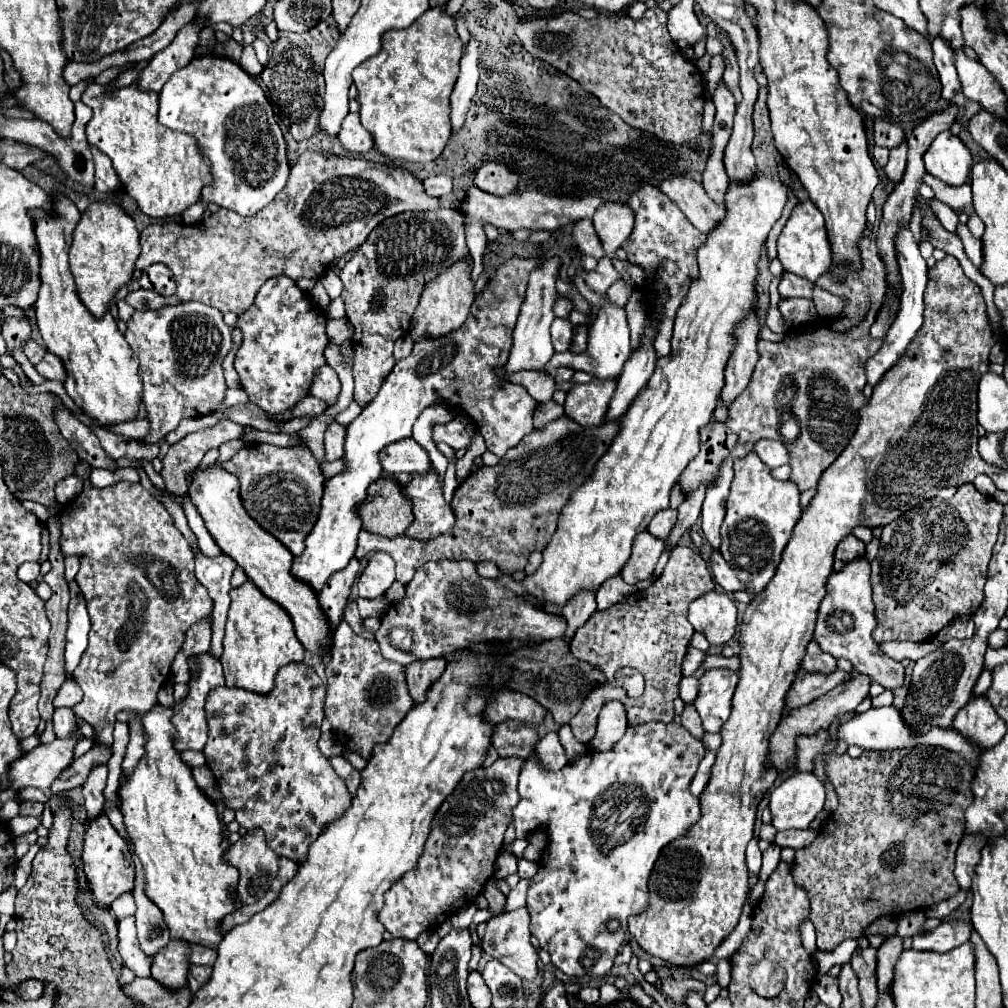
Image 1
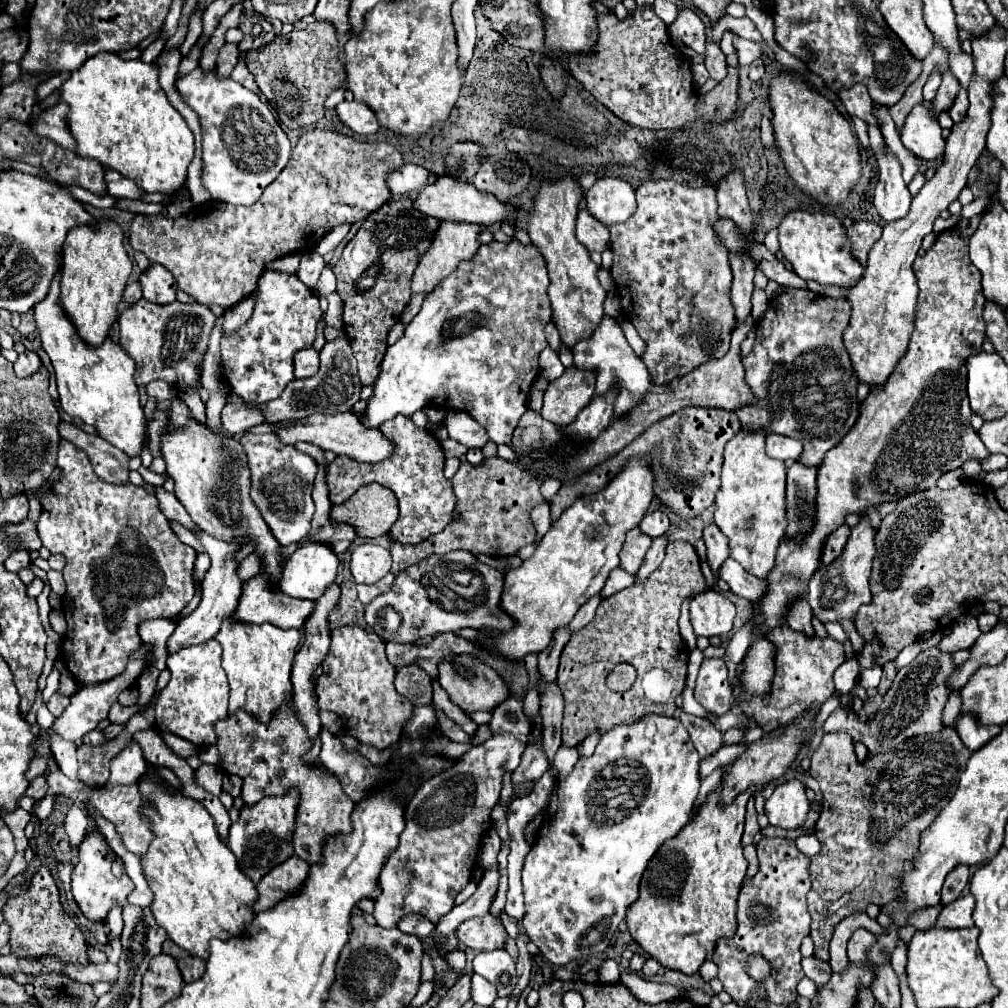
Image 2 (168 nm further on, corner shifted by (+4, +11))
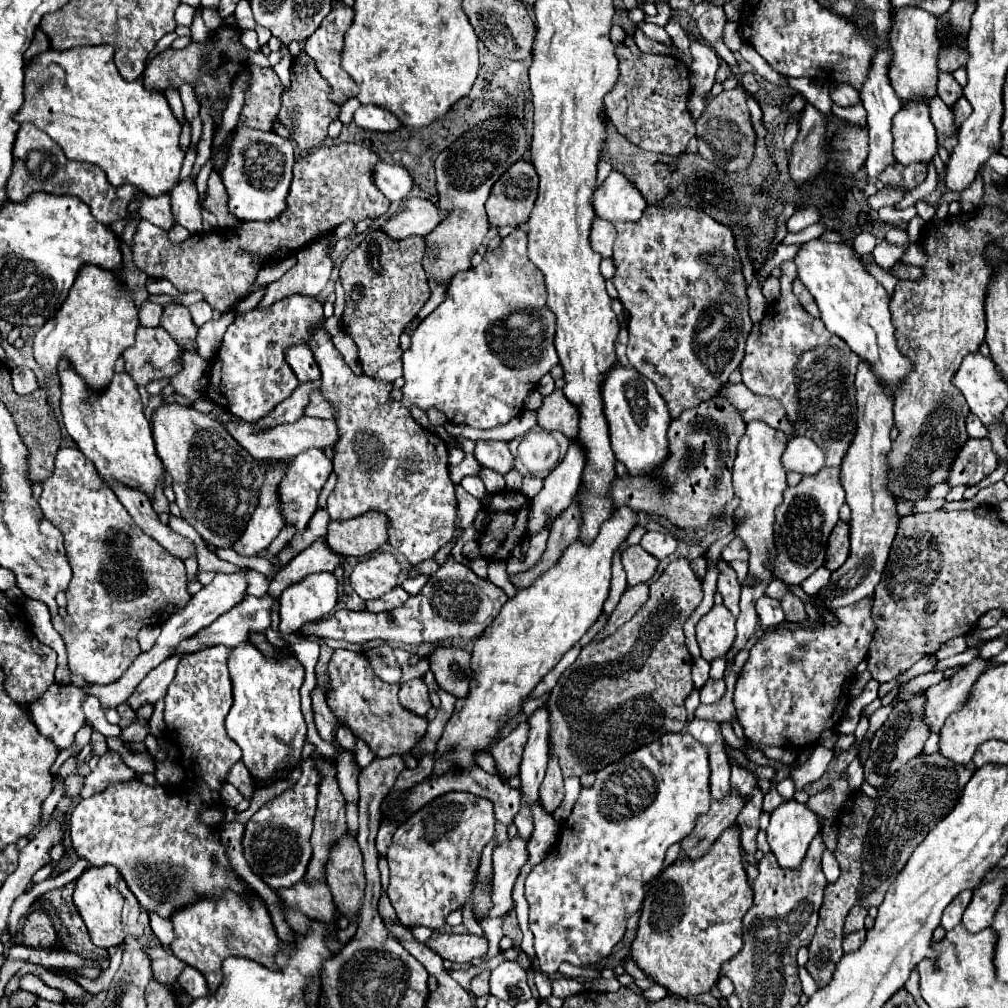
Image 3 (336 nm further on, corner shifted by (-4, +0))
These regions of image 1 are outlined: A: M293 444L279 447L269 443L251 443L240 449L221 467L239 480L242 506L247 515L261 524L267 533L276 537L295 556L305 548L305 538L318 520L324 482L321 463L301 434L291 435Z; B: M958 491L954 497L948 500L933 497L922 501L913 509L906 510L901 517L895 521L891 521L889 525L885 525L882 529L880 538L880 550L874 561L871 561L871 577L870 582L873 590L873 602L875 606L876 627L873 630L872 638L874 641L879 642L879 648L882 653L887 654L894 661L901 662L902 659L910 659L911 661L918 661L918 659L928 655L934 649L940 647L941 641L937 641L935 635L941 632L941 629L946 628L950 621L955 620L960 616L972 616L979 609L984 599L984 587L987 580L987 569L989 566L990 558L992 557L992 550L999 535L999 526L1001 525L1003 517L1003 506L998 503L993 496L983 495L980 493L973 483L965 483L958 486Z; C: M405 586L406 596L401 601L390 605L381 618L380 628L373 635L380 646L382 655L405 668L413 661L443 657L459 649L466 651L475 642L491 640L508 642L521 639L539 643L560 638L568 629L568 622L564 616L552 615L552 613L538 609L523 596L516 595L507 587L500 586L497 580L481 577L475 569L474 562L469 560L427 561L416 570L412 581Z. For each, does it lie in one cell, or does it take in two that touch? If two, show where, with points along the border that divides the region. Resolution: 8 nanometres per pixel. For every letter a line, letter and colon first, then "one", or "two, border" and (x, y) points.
A: one
B: two, border (933, 637), (920, 641), (883, 641), (879, 644)
C: one

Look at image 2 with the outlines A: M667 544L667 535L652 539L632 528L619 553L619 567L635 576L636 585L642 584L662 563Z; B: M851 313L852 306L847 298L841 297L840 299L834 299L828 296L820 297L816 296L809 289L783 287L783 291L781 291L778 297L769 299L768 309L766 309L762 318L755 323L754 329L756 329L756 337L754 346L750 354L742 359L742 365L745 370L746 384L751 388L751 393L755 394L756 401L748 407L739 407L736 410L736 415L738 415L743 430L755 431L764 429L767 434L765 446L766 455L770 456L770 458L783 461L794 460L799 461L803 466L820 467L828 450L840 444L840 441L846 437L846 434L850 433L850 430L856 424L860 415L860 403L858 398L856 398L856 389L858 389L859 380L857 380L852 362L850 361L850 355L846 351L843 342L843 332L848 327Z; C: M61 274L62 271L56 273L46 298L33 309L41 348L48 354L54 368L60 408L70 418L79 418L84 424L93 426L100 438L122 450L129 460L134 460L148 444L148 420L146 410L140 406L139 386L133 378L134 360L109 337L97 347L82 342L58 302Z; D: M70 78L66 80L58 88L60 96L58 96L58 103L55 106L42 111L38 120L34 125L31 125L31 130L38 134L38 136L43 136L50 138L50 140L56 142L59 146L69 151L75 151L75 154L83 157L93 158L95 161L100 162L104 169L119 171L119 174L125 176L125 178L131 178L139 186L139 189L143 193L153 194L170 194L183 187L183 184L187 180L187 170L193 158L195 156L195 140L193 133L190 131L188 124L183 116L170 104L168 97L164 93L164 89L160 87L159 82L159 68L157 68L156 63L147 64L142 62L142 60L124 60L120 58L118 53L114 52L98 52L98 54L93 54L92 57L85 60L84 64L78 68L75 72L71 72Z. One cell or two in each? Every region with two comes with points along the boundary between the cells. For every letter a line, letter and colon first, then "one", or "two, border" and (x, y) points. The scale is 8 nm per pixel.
A: two, border (653, 539), (643, 560), (632, 574)
B: two, border (767, 434), (769, 432), (777, 432), (799, 439), (802, 442), (799, 460)
C: one
D: two, border (58, 103), (63, 102), (68, 106), (65, 123), (76, 142), (75, 150)

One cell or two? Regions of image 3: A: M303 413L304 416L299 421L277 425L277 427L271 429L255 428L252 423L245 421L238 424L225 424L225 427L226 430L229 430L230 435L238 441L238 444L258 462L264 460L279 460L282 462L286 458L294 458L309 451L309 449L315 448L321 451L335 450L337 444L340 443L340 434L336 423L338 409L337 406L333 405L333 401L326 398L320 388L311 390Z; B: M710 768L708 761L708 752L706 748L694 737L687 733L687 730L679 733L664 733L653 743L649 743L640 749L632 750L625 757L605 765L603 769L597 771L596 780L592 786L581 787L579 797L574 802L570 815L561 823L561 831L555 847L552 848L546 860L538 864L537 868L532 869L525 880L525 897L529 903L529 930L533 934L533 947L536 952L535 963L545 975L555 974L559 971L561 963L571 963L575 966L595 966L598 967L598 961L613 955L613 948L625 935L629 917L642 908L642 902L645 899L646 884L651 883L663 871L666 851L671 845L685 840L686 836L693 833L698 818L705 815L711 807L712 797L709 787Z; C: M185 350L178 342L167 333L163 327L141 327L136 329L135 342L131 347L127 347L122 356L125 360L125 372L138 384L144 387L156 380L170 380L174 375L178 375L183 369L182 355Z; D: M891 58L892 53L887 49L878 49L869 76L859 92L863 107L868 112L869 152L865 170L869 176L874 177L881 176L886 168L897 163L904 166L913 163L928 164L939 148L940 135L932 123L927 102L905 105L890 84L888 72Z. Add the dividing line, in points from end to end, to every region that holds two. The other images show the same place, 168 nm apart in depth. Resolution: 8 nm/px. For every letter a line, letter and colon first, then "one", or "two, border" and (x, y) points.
A: two, border (304, 416), (320, 417), (335, 420)
B: one
C: one
D: two, border (903, 104), (892, 118), (892, 149), (897, 162)

